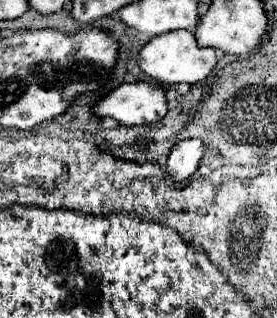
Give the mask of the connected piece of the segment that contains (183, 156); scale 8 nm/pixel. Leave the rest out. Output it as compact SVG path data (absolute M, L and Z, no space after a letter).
M191 138L175 144L167 158L167 174L175 182L183 182L191 178L199 168L201 156L203 156L203 142L199 138Z

